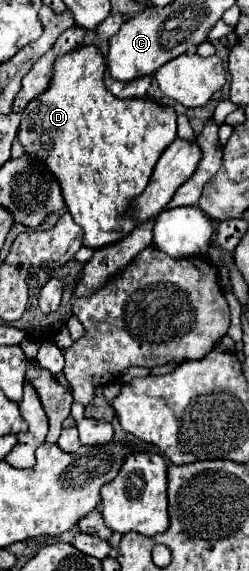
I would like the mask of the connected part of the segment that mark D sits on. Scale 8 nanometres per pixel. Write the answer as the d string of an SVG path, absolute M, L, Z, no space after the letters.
M94 45L78 47L54 63L54 75L50 87L28 103L22 113L22 123L18 137L24 145L24 153L44 157L48 169L62 187L66 207L74 221L82 227L82 245L90 249L102 249L116 241L122 241L138 225L134 217L124 217L134 199L146 189L152 169L162 155L162 151L176 139L176 111L168 105L158 105L154 101L142 99L118 99L114 97L102 81L106 71L106 61Z

